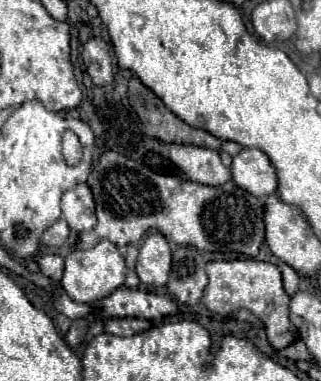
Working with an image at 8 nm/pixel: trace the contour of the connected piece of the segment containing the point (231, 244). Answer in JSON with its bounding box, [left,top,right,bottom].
[88,150,264,258]

